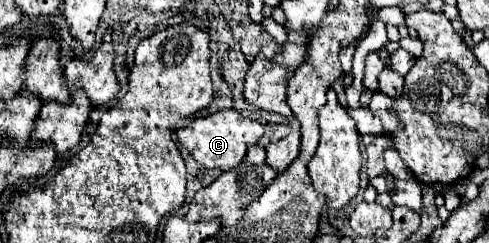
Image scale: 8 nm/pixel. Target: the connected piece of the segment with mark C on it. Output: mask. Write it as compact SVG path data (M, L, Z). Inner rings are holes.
M223 109L213 115L195 119L189 127L183 127L177 131L179 143L189 151L189 155L197 163L201 163L207 169L221 169L221 171L229 171L237 167L245 157L247 145L257 143L261 135L263 135L263 125L257 121L245 119L235 109Z

